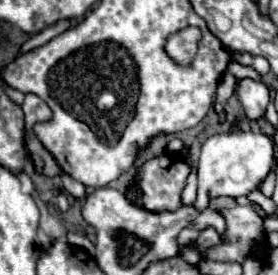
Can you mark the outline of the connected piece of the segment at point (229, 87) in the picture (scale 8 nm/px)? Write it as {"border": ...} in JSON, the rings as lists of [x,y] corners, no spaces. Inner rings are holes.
{"border":[[[225,73],[223,79],[221,79],[221,83],[219,83],[215,103],[213,103],[213,111],[215,111],[215,113],[223,113],[225,103],[227,103],[229,97],[235,93],[235,85],[237,85],[237,77],[231,75],[231,73]]]}

